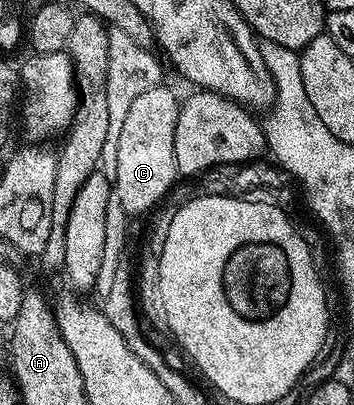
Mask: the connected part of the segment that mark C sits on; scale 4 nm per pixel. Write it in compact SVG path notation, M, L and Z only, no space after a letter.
M166 87L145 91L129 107L125 117L124 130L121 131L117 147L117 171L112 192L118 196L127 214L149 213L155 206L161 205L167 199L166 191L180 176L176 166L176 118L180 100L174 97L172 89Z

